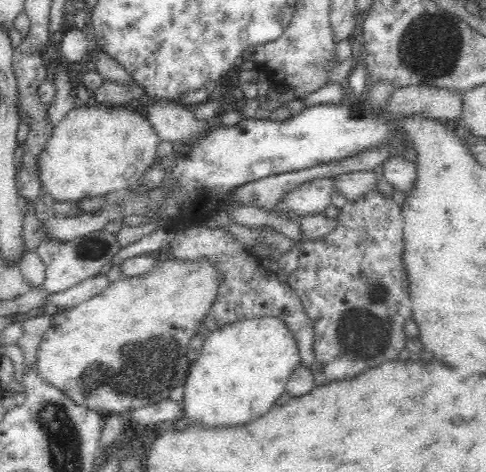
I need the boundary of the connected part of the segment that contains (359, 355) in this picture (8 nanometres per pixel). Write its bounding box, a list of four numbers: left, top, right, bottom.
[287,187,410,382]

